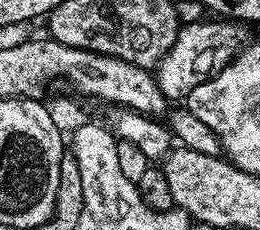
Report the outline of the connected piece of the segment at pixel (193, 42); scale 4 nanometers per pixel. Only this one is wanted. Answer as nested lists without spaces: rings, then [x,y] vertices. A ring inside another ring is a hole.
[[[238,20],[215,21],[219,22],[191,22],[188,26],[187,23],[180,25],[173,48],[165,52],[165,56],[153,70],[155,83],[161,88],[164,98],[186,100],[189,92],[197,88],[197,84],[205,84],[210,78],[216,78],[243,49],[244,23]]]

